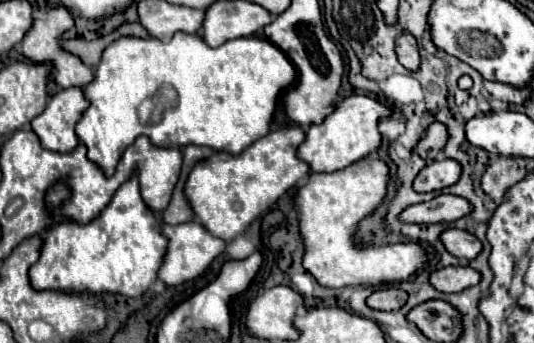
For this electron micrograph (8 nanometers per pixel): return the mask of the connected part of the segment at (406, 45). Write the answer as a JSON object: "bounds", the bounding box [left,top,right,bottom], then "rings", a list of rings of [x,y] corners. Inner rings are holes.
{"bounds":[395,31,419,71],"rings":[[[403,31],[397,41],[395,41],[395,51],[397,51],[397,59],[399,63],[409,69],[415,71],[419,67],[419,49],[415,43],[415,37],[409,31]]]}

